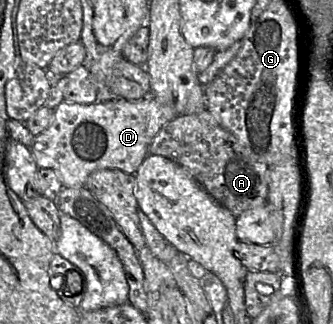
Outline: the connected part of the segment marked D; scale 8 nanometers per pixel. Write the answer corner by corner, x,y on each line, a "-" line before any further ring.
153,95
141,100
114,98
86,105
63,101
54,110
49,126
34,136
30,149
38,168
53,169
58,173
63,187
85,187
88,176
97,170
118,169
134,174
149,154
149,146
159,130
169,121
179,116
174,106
159,103

